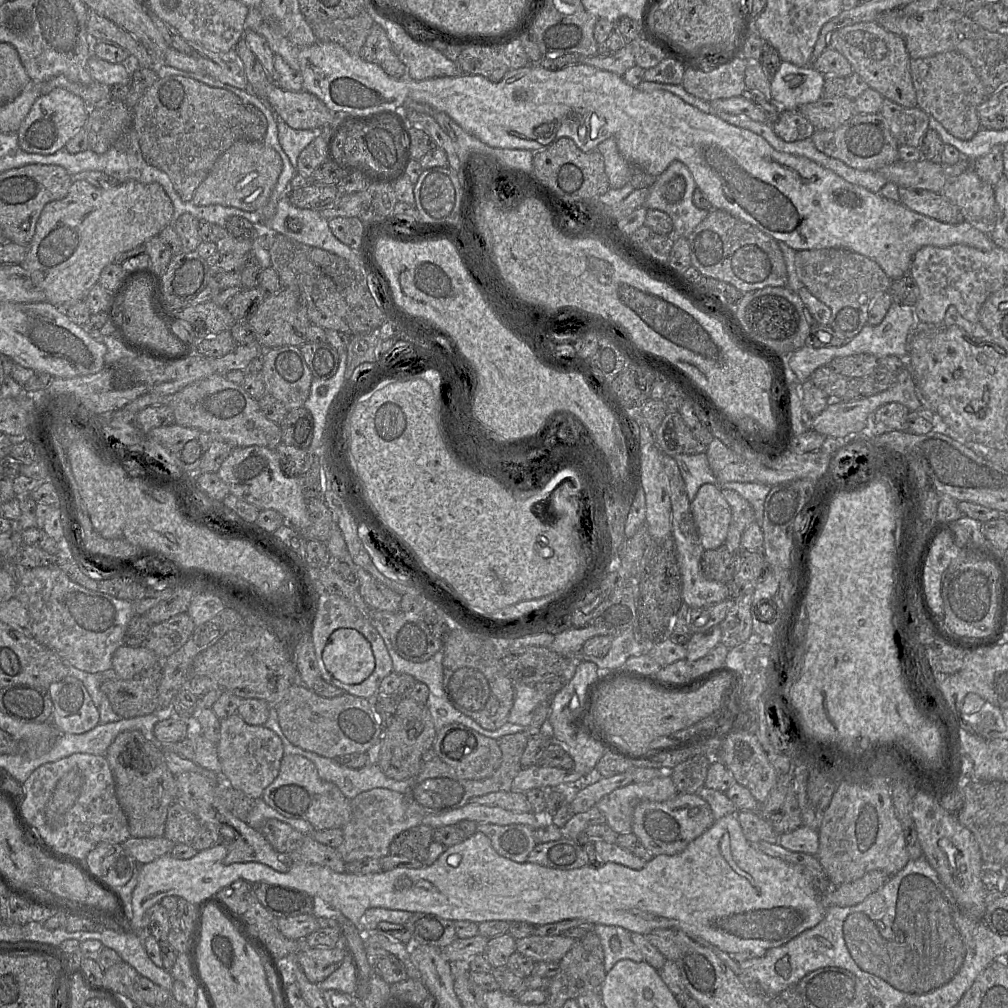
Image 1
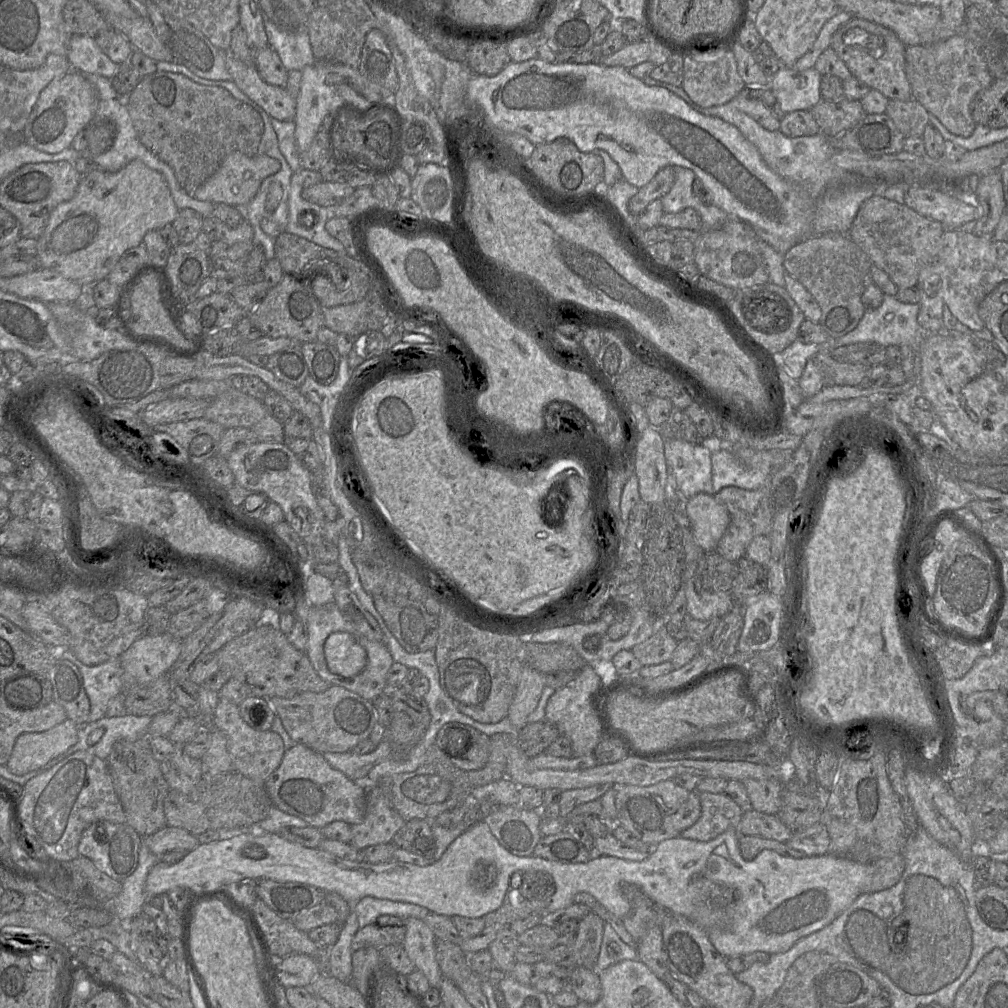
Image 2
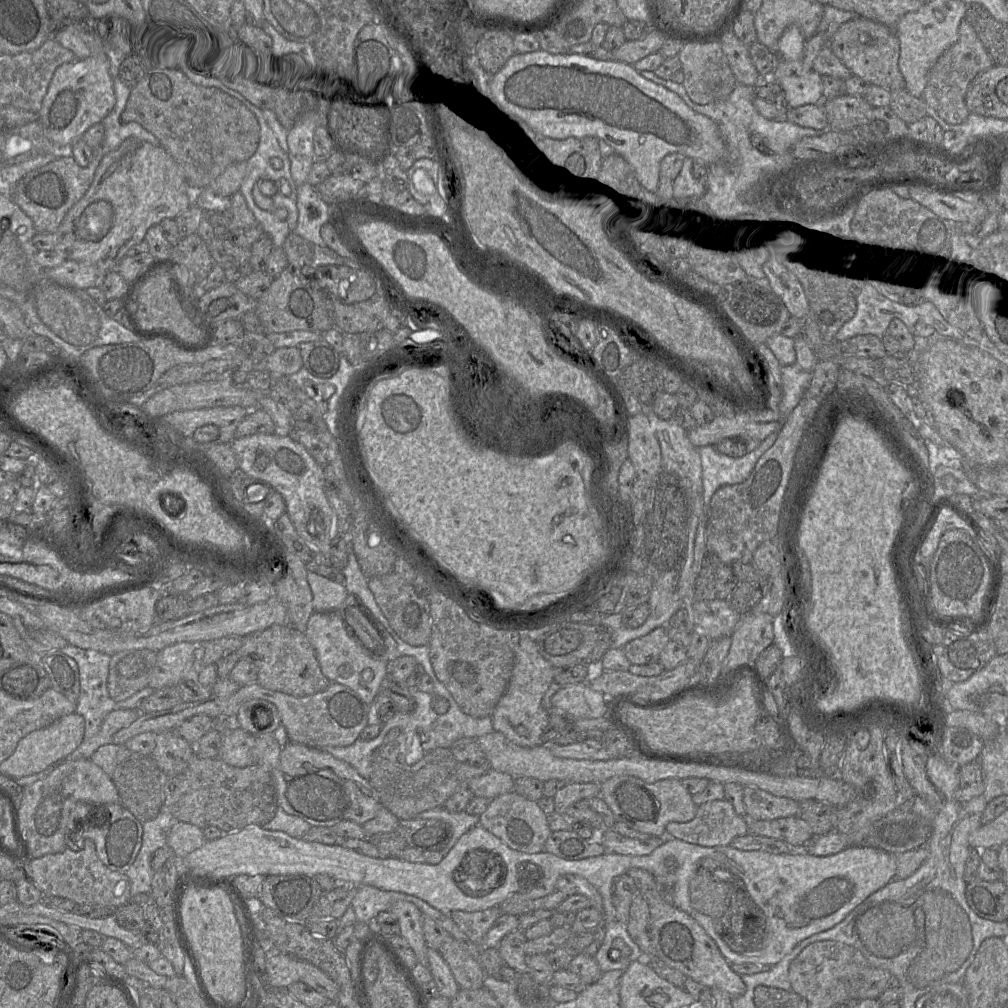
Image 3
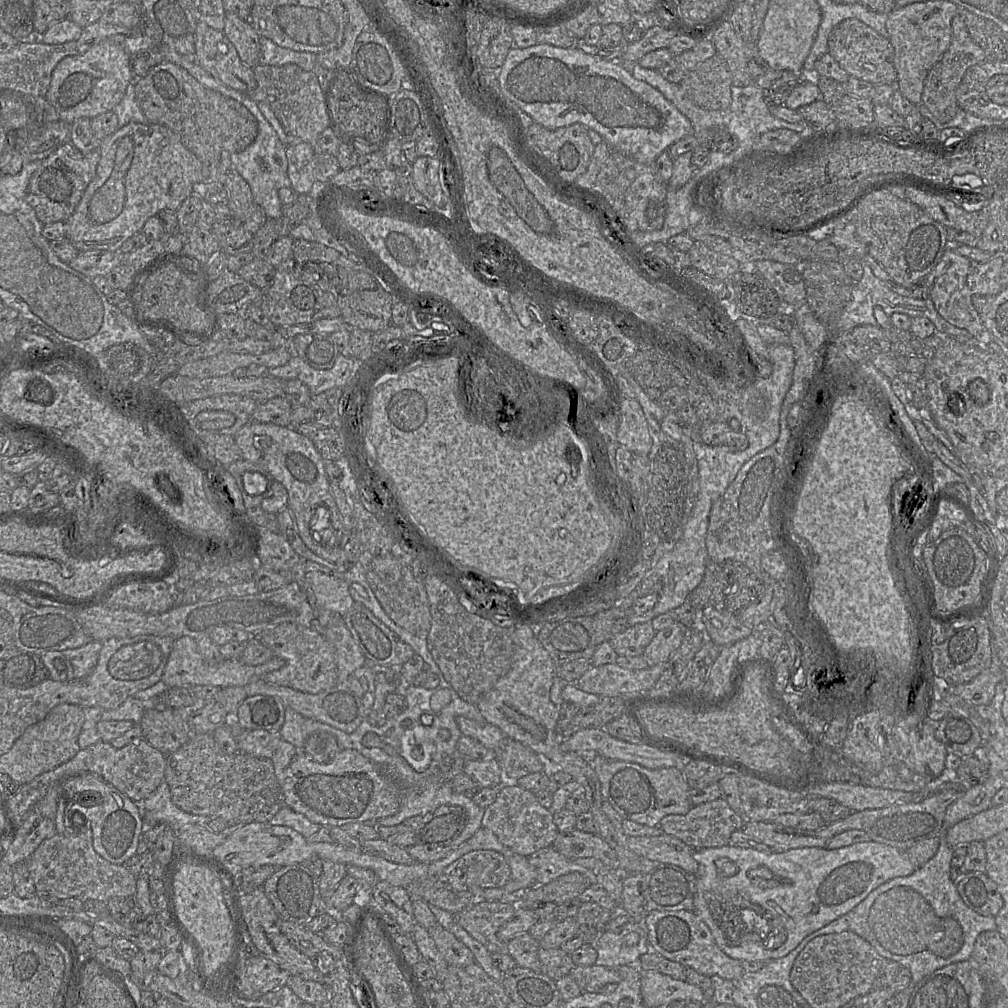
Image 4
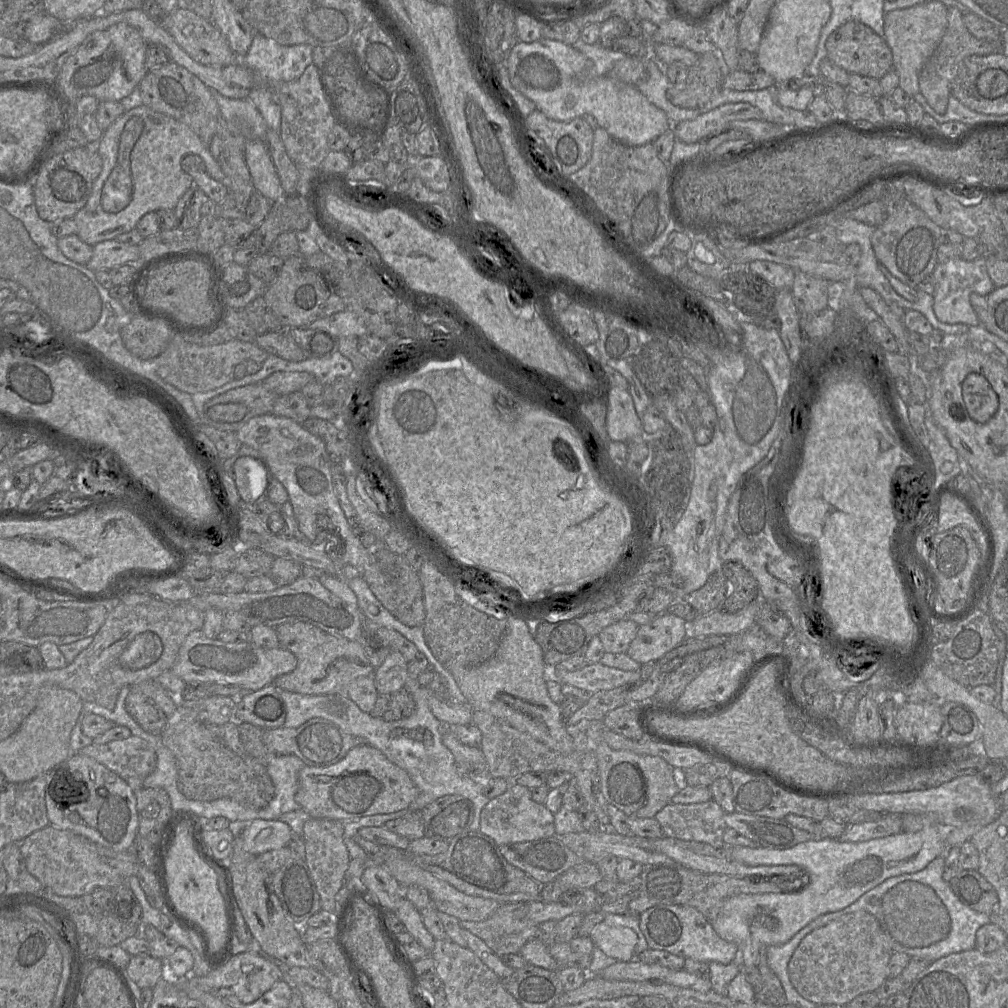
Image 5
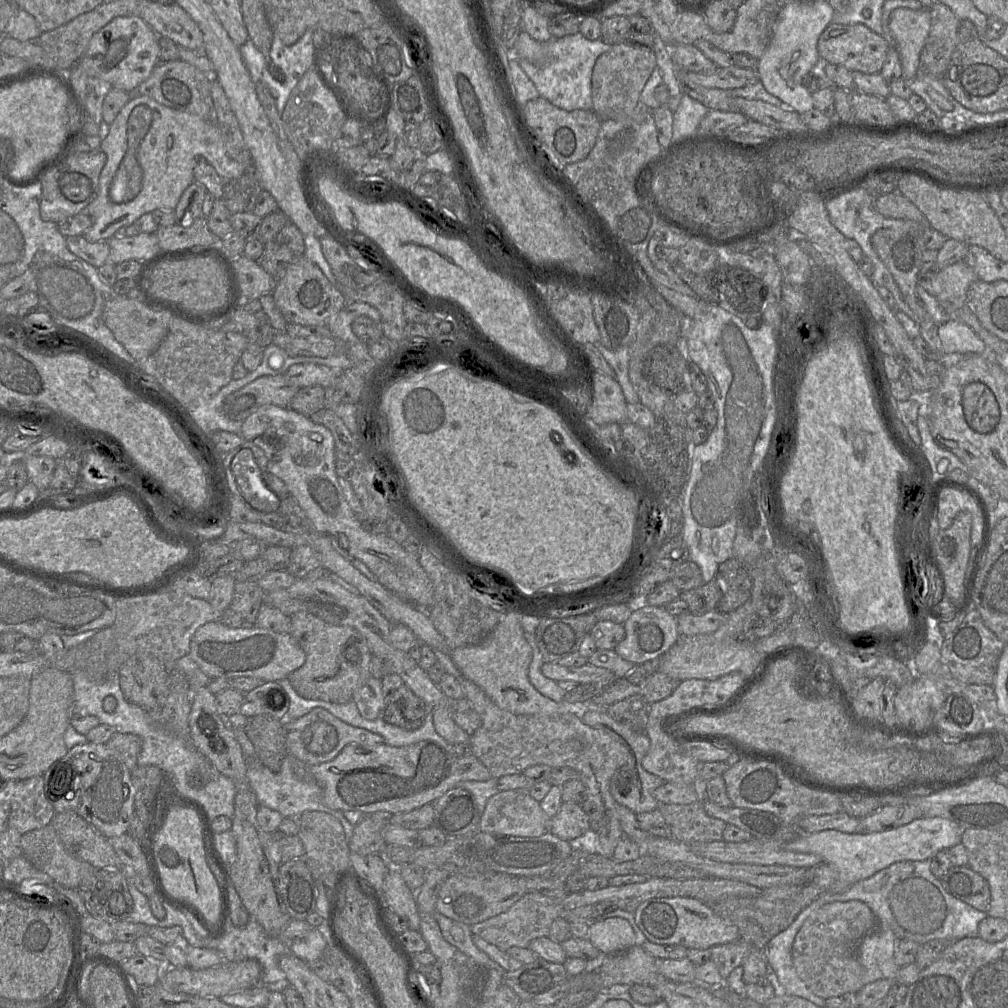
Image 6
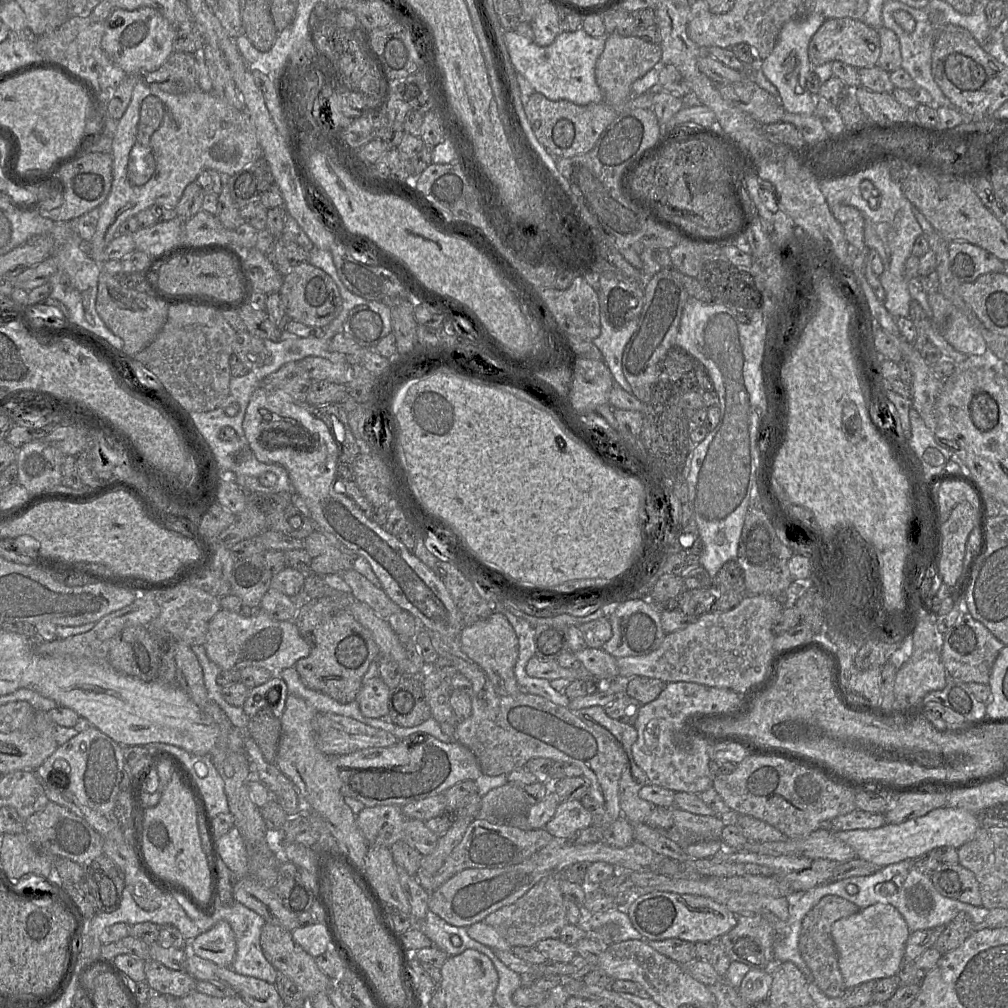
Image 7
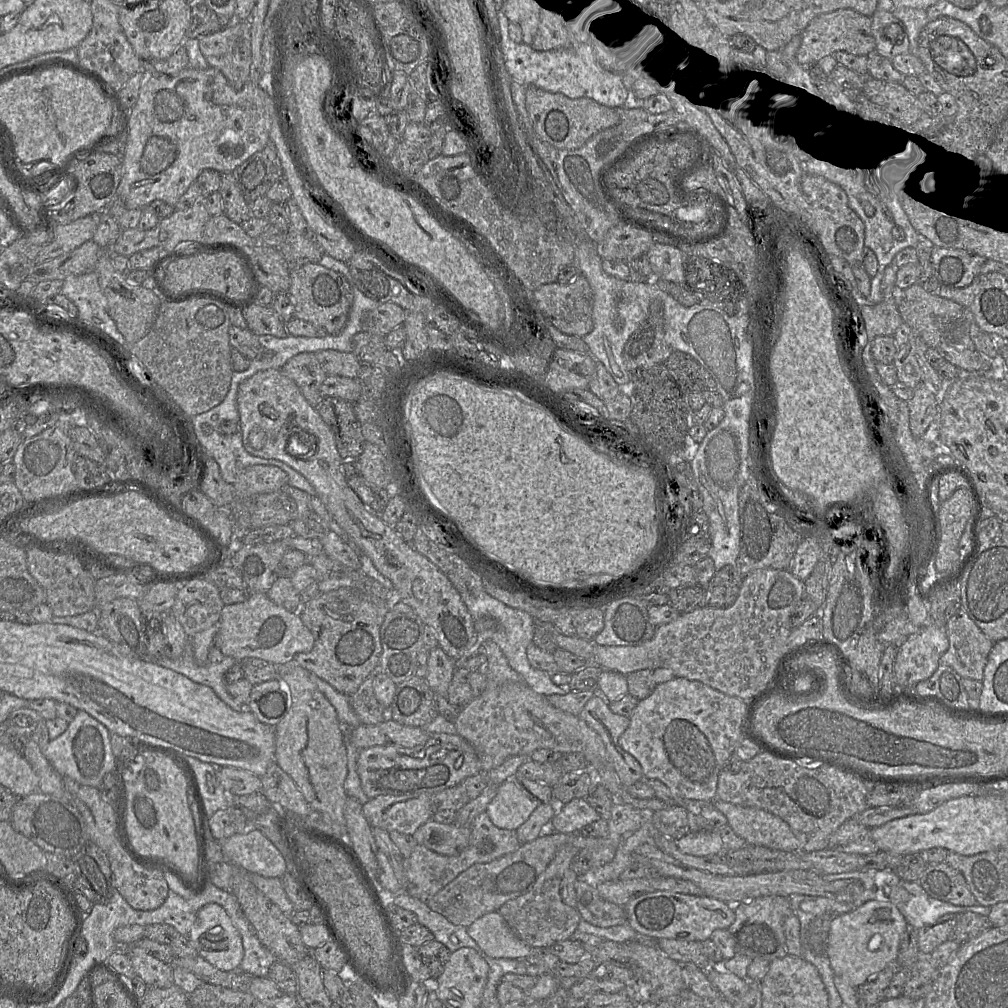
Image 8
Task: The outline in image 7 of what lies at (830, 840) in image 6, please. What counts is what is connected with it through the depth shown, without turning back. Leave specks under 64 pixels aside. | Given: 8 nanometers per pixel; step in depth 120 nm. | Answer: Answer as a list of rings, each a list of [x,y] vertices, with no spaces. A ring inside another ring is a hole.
[[[943,806],[902,823],[886,823],[874,829],[845,830],[837,831],[834,834],[841,841],[851,846],[858,858],[884,867],[903,860],[916,859],[941,846],[959,848],[972,839],[979,827],[977,818],[969,811]]]

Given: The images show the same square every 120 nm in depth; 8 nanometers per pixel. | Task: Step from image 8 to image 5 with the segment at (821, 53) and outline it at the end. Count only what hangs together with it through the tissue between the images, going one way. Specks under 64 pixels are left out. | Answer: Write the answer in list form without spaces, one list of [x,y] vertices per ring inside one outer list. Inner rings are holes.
[[[850,20],[834,30],[826,40],[827,58],[849,74],[880,80],[893,68],[892,52],[885,39],[860,21]]]

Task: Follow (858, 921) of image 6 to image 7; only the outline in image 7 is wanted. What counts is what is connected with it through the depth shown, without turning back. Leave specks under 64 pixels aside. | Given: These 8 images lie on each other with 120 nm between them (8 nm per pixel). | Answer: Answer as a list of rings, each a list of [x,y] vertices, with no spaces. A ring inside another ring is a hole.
[[[834,895],[824,896],[804,917],[799,935],[798,949],[800,954],[810,969],[813,982],[828,997],[841,997],[846,987],[838,964],[838,953],[831,937],[831,927],[833,923],[839,919],[846,918],[858,912],[860,909],[853,903]]]

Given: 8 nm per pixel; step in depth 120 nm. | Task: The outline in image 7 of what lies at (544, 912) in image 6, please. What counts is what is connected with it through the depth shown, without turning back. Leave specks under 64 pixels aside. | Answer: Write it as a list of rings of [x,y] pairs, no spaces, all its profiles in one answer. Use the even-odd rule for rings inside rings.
[[[551,873],[543,877],[515,903],[502,907],[488,915],[483,921],[493,927],[511,947],[535,947],[545,939],[560,937],[563,927],[568,923],[563,903],[560,881],[563,873]]]

